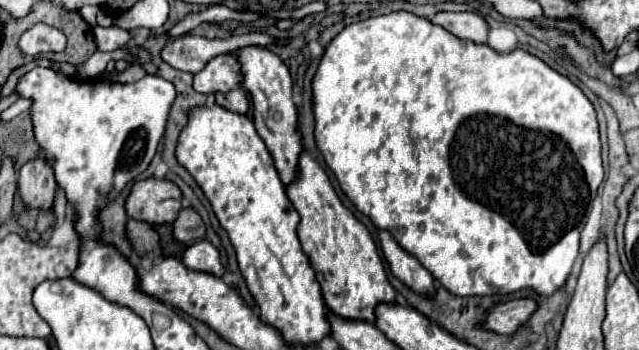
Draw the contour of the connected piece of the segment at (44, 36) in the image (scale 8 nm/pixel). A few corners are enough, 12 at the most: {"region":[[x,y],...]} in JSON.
{"region":[[37,23],[17,47],[23,55],[61,53],[65,39],[55,27]]}

